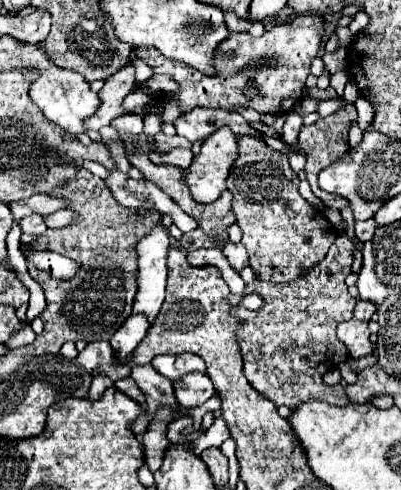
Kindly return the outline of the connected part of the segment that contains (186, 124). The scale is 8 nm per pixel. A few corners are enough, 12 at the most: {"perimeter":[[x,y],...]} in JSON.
{"perimeter":[[195,107],[177,117],[177,135],[205,139],[225,125],[255,135],[239,113]]}

